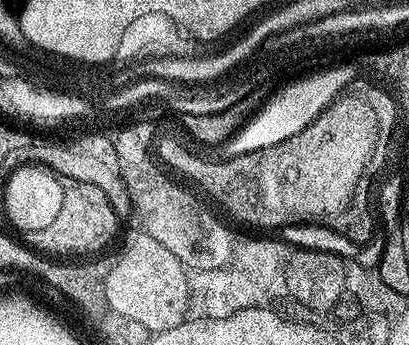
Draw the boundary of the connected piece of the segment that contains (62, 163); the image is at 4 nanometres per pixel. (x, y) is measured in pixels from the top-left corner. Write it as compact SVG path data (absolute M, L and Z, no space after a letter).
M82 134L79 136L79 140L70 140L67 144L61 144L58 140L50 141L49 138L36 142L36 148L32 146L32 150L36 150L36 166L50 169L62 180L89 182L91 186L100 186L100 190L104 190L104 194L108 197L108 202L112 202L112 210L116 210L119 218L126 218L129 212L135 211L136 200L133 195L130 197L124 165L117 157L113 140L103 135Z

